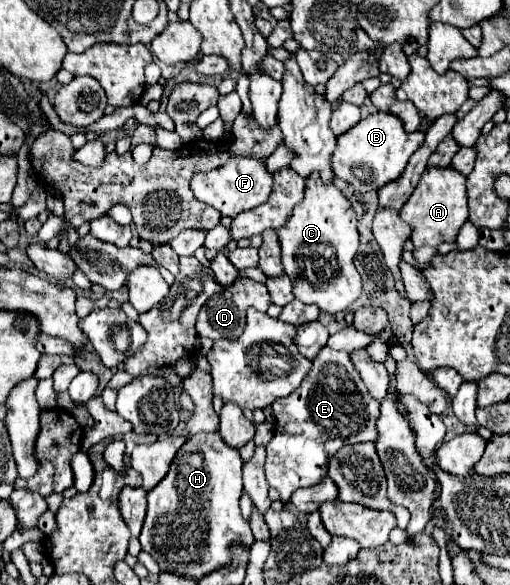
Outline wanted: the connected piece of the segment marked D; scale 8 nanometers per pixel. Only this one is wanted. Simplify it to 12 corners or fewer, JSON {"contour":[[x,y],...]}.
{"contour":[[239,277],[213,295],[195,323],[199,337],[237,339],[245,311],[271,305],[263,283]]}

